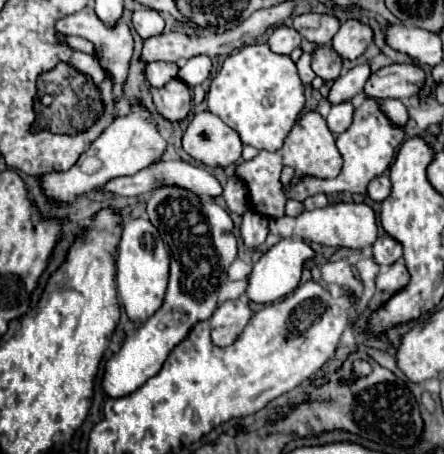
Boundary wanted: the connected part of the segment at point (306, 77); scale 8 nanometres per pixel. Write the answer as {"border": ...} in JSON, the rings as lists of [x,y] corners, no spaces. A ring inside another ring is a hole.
{"border":[[[302,54],[300,56],[300,60],[296,62],[296,66],[298,66],[298,74],[300,74],[300,78],[302,78],[302,82],[304,84],[310,84],[312,80],[314,80],[314,72],[312,72],[312,68],[310,68],[310,54]]]}

